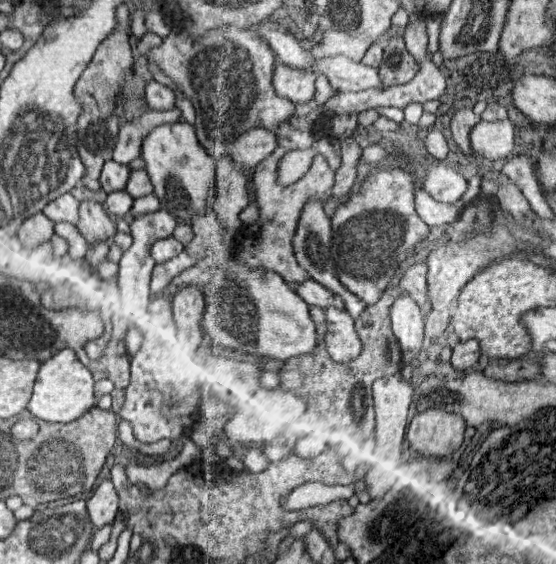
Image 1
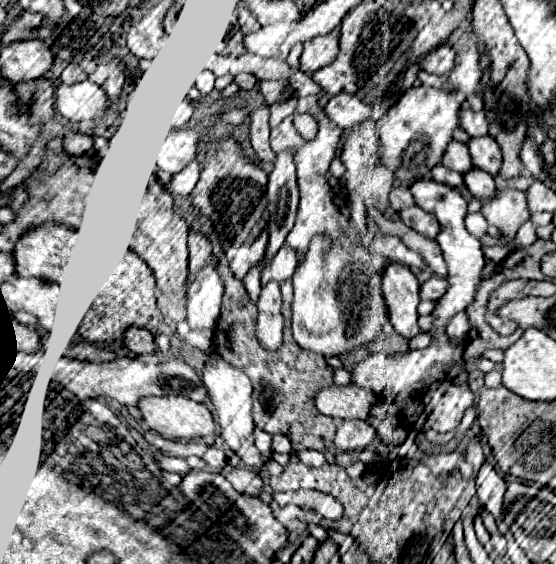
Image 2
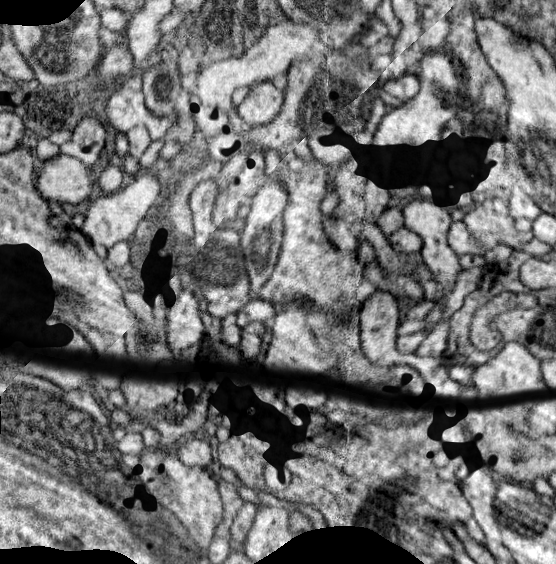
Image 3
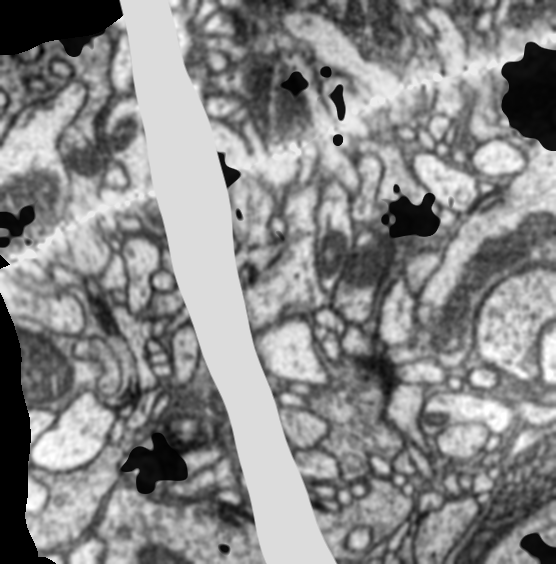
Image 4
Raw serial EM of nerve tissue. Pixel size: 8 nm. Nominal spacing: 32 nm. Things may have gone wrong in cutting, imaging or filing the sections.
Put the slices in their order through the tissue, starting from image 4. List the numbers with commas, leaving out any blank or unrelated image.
4, 3, 2, 1

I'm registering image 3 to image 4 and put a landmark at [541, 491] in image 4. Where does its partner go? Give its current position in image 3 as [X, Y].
[66, 457]

